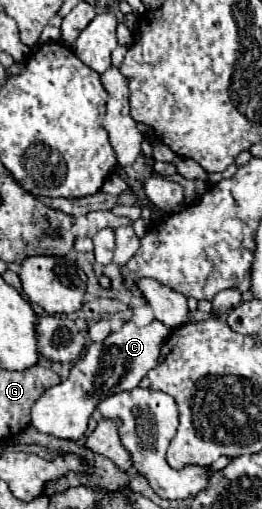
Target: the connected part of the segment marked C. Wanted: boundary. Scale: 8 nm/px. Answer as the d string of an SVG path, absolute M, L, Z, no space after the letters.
M127 321L121 331L111 333L101 343L91 343L85 355L73 365L69 377L47 389L31 407L31 425L39 433L47 433L67 441L79 441L87 433L87 421L97 405L115 393L135 389L139 381L159 361L163 341L167 341L169 329L161 321L151 321L147 327L137 327Z

